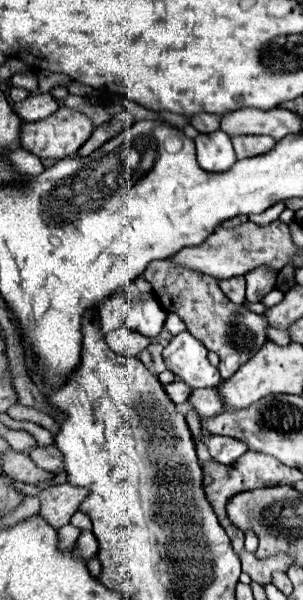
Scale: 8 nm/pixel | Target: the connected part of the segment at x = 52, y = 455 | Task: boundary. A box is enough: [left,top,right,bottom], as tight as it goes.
[30,446,66,474]

